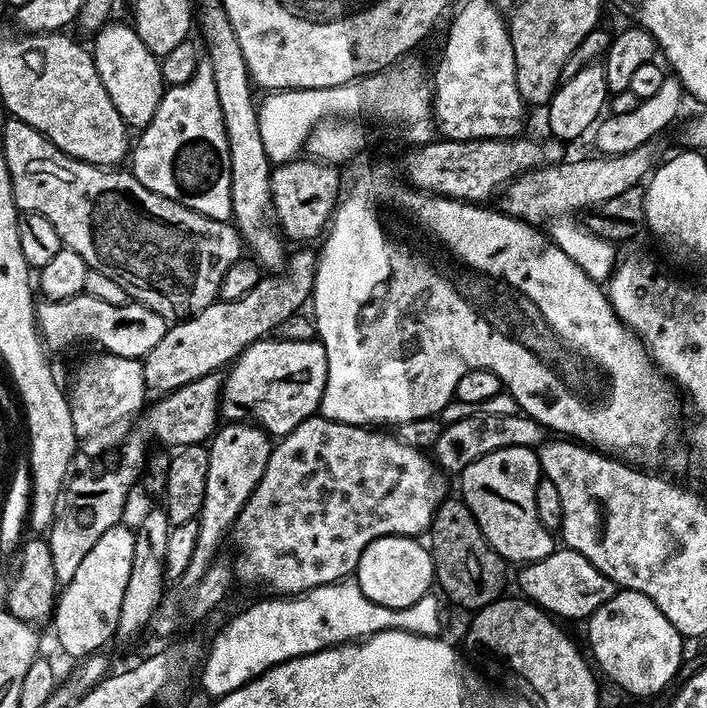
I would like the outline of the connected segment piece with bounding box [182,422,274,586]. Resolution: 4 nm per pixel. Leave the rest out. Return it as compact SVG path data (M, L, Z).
M224 422L215 429L207 445L206 498L198 517L198 544L194 546L194 556L190 558L190 566L186 566L182 577L185 585L191 586L198 582L198 578L206 574L206 570L217 557L216 550L224 535L227 532L229 535L238 514L258 486L273 447L268 433L251 422Z

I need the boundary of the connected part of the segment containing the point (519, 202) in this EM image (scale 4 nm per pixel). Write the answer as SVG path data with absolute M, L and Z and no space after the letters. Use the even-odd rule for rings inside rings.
M649 142L621 156L592 154L589 160L565 158L559 164L547 164L543 168L530 170L517 180L511 180L507 188L503 189L499 197L499 211L533 226L543 225L543 220L551 222L576 214L572 212L583 213L596 204L607 202L625 190L630 190L630 186L643 185L661 163L662 155L658 145Z

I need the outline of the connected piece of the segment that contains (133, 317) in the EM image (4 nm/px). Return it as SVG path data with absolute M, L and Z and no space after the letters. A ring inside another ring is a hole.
M77 294L68 300L44 300L36 305L36 325L40 328L40 336L45 345L53 353L64 352L67 348L76 348L79 344L97 344L97 349L113 352L115 356L140 360L162 342L162 334L170 327L169 321L163 320L154 310L144 304L129 302L127 304L111 304L102 302L102 298L94 298L87 294Z

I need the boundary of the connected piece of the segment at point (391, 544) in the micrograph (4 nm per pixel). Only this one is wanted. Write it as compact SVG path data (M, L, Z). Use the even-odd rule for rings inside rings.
M383 536L366 550L362 550L362 558L358 562L354 578L370 598L370 602L378 602L378 606L405 608L414 606L418 598L429 595L433 591L436 578L436 567L432 561L431 551L420 545L421 541L414 536Z

